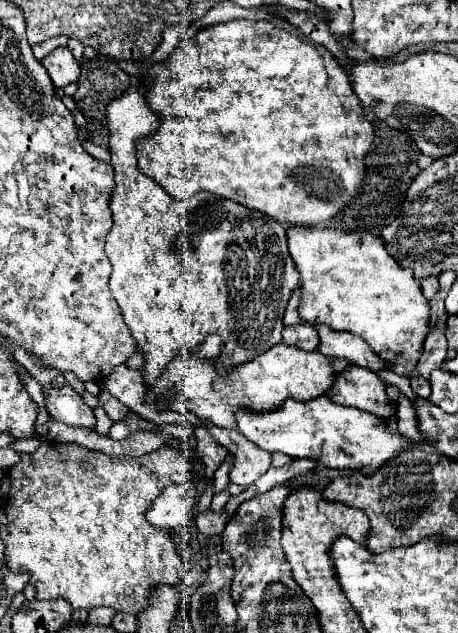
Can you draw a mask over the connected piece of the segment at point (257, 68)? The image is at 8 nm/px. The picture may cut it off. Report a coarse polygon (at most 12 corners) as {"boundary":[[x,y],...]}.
{"boundary":[[284,18],[182,38],[138,164],[320,226],[374,128]]}

